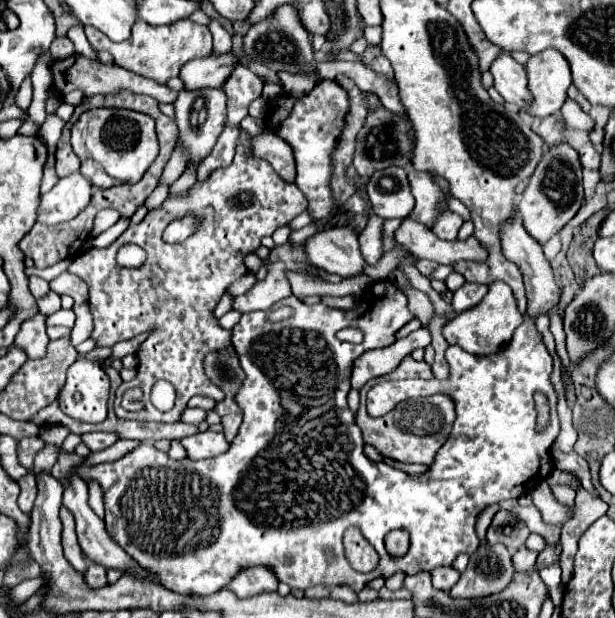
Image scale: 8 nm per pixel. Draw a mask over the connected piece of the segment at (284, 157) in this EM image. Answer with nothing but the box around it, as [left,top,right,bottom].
[252,134,296,182]

